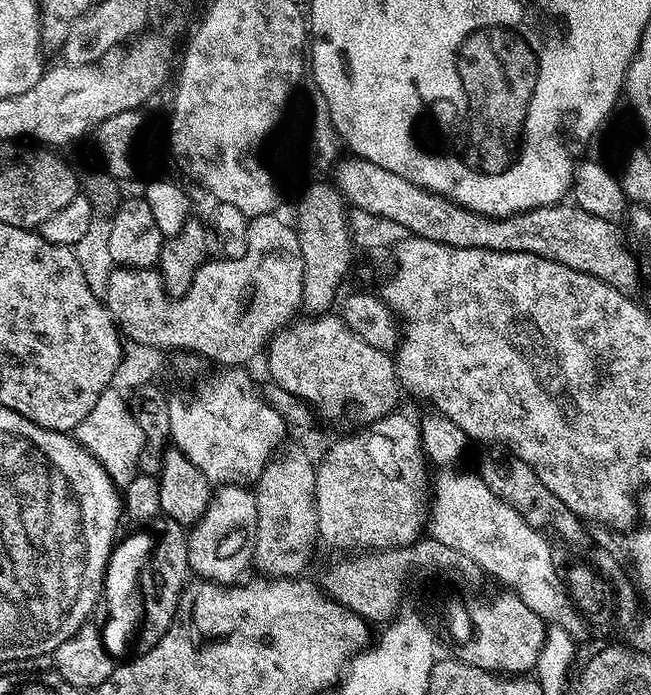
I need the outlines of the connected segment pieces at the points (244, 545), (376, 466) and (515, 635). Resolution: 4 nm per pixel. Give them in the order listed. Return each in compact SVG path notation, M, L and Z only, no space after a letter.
M222 484L213 491L212 501L202 518L188 532L188 553L192 572L201 580L233 585L254 564L258 510L256 493L238 484Z
M393 410L381 420L375 420L373 424L361 427L360 436L348 436L340 440L324 456L324 461L316 464L316 509L318 510L318 524L320 536L328 540L341 540L344 546L395 546L411 544L421 535L420 527L426 524L426 480L424 484L424 464L426 457L420 441L420 426L415 419L403 416L400 410Z
M500 590L497 596L489 598L485 604L475 605L472 608L472 639L463 645L462 659L466 664L474 664L477 668L484 668L488 672L501 674L528 674L535 669L539 652L543 648L546 622L522 598L518 598L515 592Z

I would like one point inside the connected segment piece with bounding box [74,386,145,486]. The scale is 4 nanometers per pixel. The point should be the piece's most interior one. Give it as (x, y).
(111, 434)

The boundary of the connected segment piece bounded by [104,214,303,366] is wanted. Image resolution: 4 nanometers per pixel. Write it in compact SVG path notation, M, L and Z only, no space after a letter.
M279 215L270 216L253 216L248 221L249 246L246 249L244 258L234 258L227 260L225 258L209 258L204 261L203 266L197 270L194 276L194 282L190 286L190 290L186 294L182 294L179 298L172 296L164 288L164 280L161 278L159 271L155 267L151 268L122 268L116 266L110 274L109 286L104 295L106 307L113 317L118 321L118 327L129 341L134 343L144 343L146 346L158 348L161 350L169 350L168 348L184 348L190 354L197 354L205 361L213 360L214 363L220 364L216 366L244 366L252 360L256 355L263 353L267 349L269 340L285 327L297 315L296 311L301 311L303 302L303 258L302 248L299 246L299 234L297 229L287 224L284 220L279 220Z

